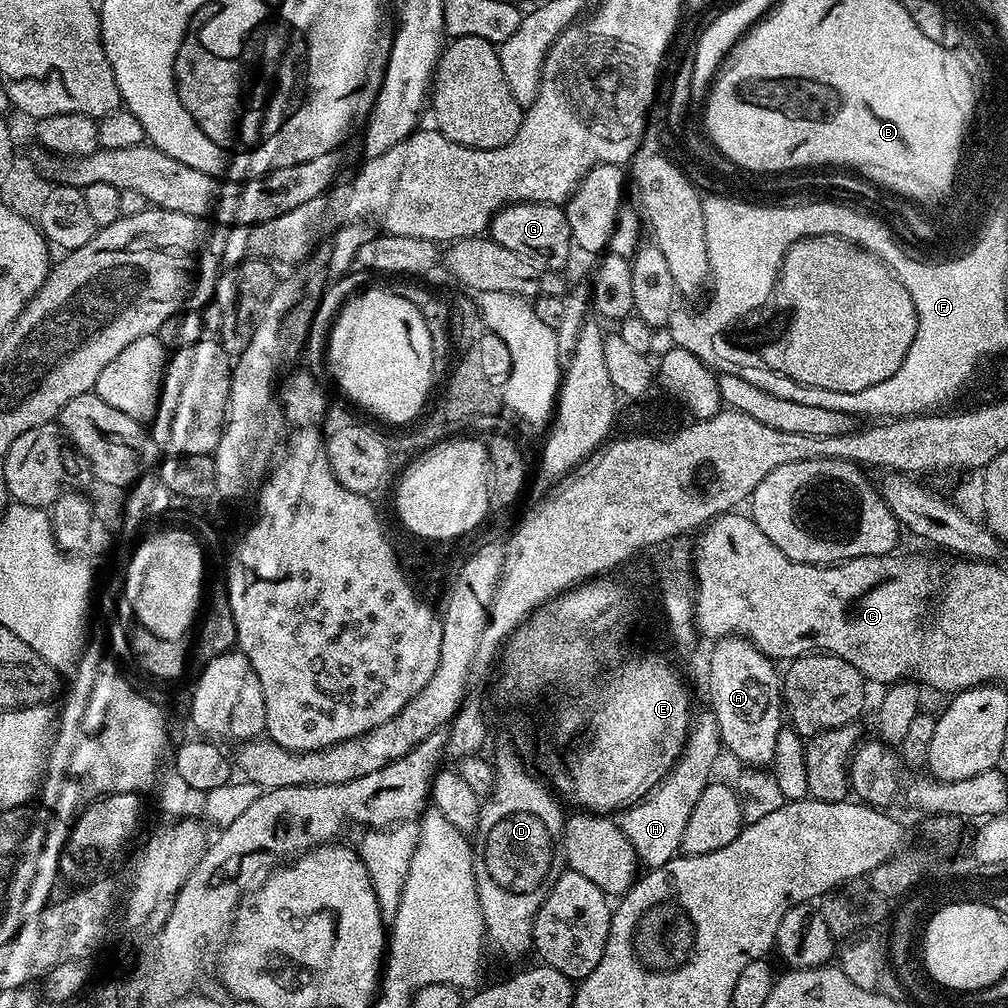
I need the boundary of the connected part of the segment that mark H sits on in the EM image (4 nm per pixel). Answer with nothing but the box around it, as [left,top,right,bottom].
[618,710,722,869]

